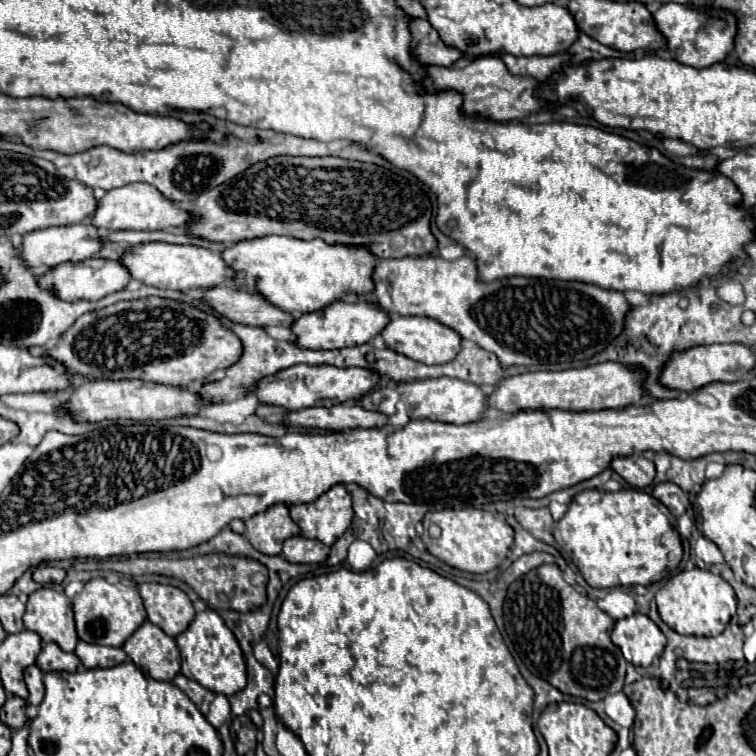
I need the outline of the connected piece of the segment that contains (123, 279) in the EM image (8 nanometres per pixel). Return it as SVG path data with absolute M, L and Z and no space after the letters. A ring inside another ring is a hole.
M91 258L79 264L71 264L71 262L59 264L49 274L43 274L39 278L39 284L43 284L43 288L51 288L61 300L75 302L75 300L101 300L107 294L123 290L129 280L131 280L131 274L119 260Z

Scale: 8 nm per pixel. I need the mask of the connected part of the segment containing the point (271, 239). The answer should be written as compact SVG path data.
M265 236L259 240L243 240L235 246L229 246L223 252L223 258L237 272L235 284L251 286L277 308L291 312L291 314L299 314L299 316L323 310L335 300L341 300L345 294L371 294L375 288L373 270L377 264L377 256L367 246L327 244L319 238L305 242L305 240L295 240L289 236Z

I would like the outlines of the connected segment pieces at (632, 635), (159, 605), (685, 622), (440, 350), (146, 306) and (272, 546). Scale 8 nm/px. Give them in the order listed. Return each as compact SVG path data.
M639 612L617 620L611 632L611 640L621 648L625 660L633 666L649 666L657 656L663 654L667 644L667 638L657 628L657 624Z
M145 582L139 586L147 618L167 636L179 636L195 618L195 610L187 594L175 586Z
M701 568L683 570L669 578L667 584L655 594L655 602L661 620L683 636L717 636L725 630L727 622L737 610L733 588L719 574Z
M421 316L393 318L385 326L381 336L385 338L385 342L389 344L391 350L401 352L401 354L409 356L411 360L417 360L423 364L447 364L447 362L455 360L459 350L461 350L461 336L453 328L441 324L433 318L421 318Z
M149 296L143 300L131 300L131 302L117 302L101 310L93 310L83 314L57 342L53 350L47 350L45 354L53 356L55 360L63 362L69 372L83 374L91 380L125 380L125 378L137 378L157 384L189 384L201 378L207 378L209 374L217 370L231 368L243 354L243 344L237 338L235 332L225 328L215 316L215 312L199 310L191 304L169 300L169 298L157 298Z
M273 504L265 512L259 512L245 522L243 536L261 554L277 556L287 538L299 536L299 526L291 520L285 504Z

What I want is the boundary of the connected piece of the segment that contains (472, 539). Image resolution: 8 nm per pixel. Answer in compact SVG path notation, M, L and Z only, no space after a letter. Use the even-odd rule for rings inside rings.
M463 508L463 510L433 510L427 512L423 518L423 542L427 546L427 550L443 560L445 564L457 568L457 570L465 570L465 572L473 572L473 574L483 574L489 572L493 568L497 568L509 548L513 546L513 528L499 520L495 514L485 512L485 510L477 510L477 508ZM437 524L441 528L441 536L439 538L431 538L429 536L429 526Z

